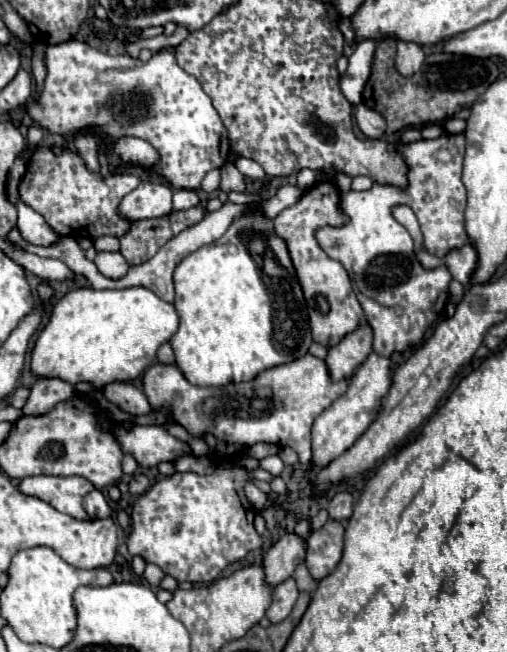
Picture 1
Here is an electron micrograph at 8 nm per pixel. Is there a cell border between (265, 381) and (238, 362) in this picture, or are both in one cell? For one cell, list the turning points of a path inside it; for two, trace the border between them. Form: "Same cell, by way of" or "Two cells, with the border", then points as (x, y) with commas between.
Two cells, with the border (224, 386), (231, 383), (253, 380), (260, 372), (268, 370), (268, 368), (287, 364)

